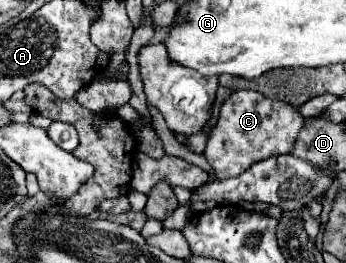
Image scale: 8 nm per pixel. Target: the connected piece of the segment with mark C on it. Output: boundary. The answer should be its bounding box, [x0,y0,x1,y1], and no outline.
[202,90,304,181]

